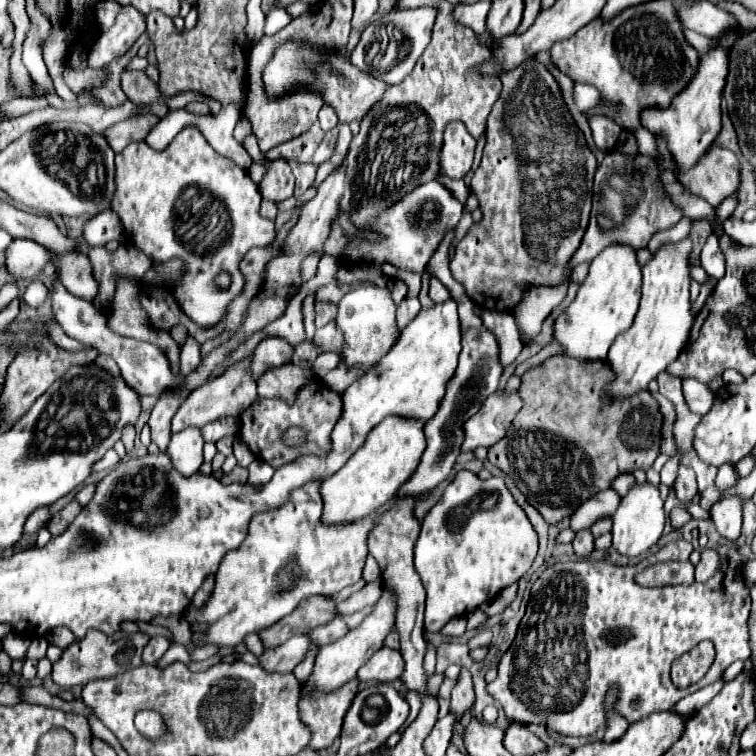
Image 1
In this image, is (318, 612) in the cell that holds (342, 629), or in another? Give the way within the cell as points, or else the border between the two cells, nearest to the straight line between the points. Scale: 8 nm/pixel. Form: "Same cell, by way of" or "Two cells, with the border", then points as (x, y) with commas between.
Two cells, with the border (308, 634), (310, 631), (312, 631), (312, 629), (315, 629), (320, 625), (325, 625), (326, 623), (332, 621), (332, 619), (337, 619), (338, 617)

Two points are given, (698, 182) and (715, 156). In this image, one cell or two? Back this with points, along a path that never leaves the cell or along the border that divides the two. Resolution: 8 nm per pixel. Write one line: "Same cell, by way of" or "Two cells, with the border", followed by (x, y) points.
Same cell, by way of (703, 169)

